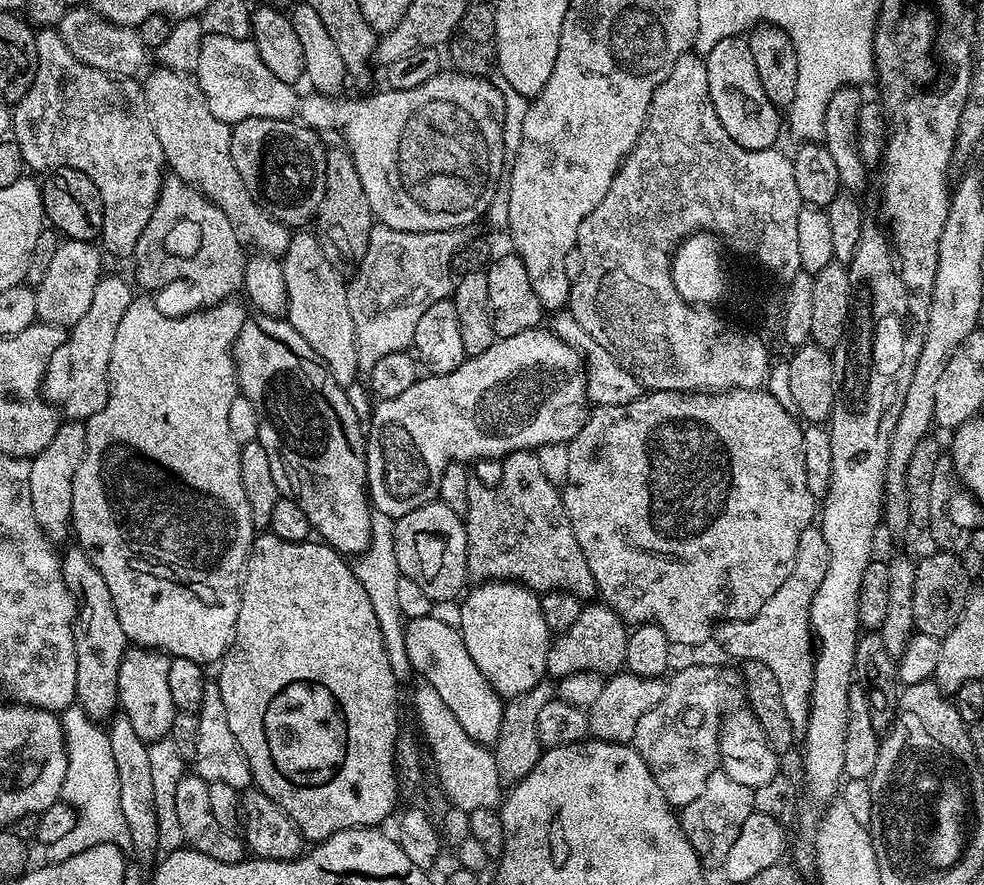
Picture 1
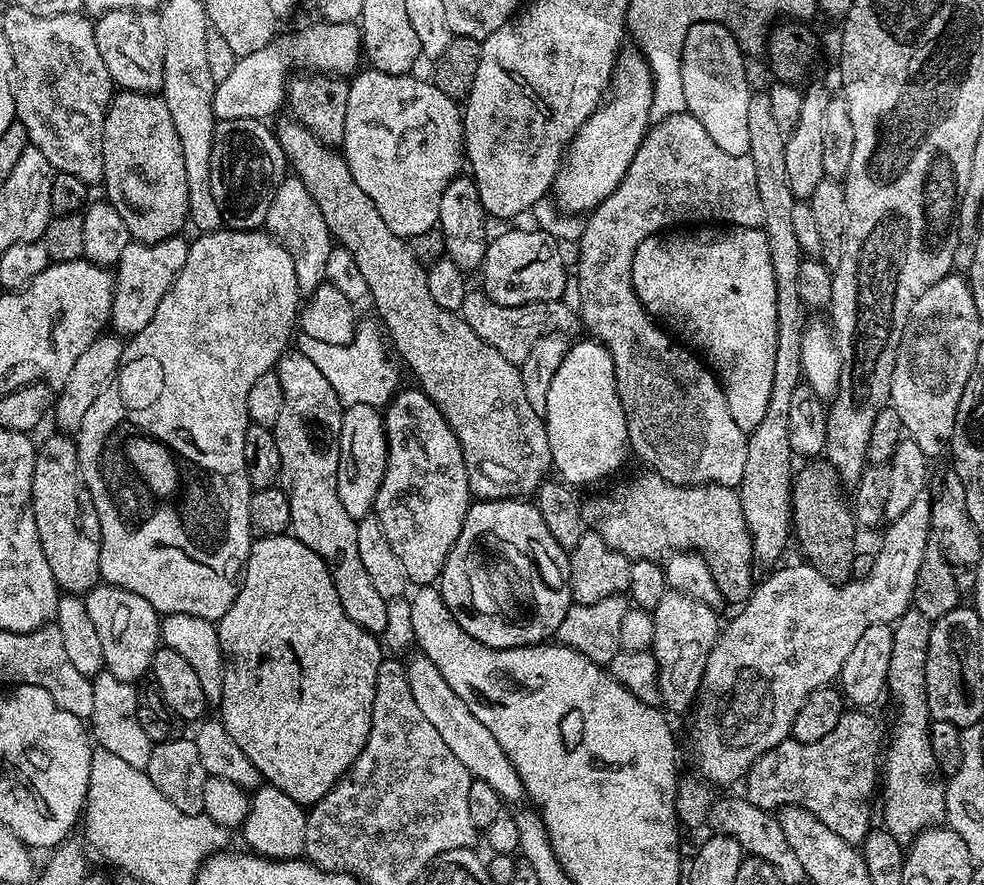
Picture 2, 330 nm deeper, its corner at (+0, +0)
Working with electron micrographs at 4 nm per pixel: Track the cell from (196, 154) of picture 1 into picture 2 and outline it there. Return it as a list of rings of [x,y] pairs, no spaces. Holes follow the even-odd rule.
[[[127,8],[110,10],[95,17],[92,29],[94,42],[98,42],[98,54],[110,70],[110,78],[117,89],[126,92],[160,92],[162,86],[162,58],[164,39],[159,15],[155,11],[143,12]]]

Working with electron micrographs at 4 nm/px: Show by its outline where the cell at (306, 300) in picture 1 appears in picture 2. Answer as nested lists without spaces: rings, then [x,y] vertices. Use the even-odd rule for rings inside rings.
[[[285,175],[284,181],[278,186],[278,194],[274,194],[274,202],[270,202],[270,210],[264,219],[264,228],[285,248],[290,258],[294,258],[296,287],[301,293],[310,294],[325,283],[327,258],[334,249],[334,241],[326,226],[326,218],[322,218],[322,210],[318,210],[318,202],[310,198],[310,190],[302,186],[296,175]]]

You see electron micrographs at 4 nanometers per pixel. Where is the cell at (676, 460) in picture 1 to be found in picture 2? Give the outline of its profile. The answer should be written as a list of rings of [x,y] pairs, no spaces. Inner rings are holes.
[[[644,470],[641,476],[624,480],[601,496],[592,496],[588,501],[585,499],[580,509],[585,525],[597,532],[606,546],[618,550],[629,560],[660,560],[673,552],[698,552],[706,566],[710,566],[714,582],[729,605],[743,605],[744,601],[752,597],[752,539],[742,514],[740,493],[735,487],[726,484],[671,484],[657,472]]]

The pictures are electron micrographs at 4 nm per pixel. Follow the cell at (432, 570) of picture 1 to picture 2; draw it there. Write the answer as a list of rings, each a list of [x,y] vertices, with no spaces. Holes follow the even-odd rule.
[[[411,387],[397,391],[382,412],[384,433],[388,439],[388,461],[382,486],[378,486],[374,514],[378,522],[382,522],[382,530],[386,530],[390,547],[394,549],[394,554],[398,554],[409,581],[416,586],[432,586],[439,581],[446,558],[454,542],[458,542],[462,522],[468,513],[470,493],[462,446],[454,430],[450,430],[442,410],[430,402],[428,395],[421,392],[419,387]]]

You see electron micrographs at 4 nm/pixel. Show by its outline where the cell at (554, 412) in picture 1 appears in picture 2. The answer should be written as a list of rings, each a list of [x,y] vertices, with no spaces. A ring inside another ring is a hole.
[[[350,404],[344,409],[340,431],[340,457],[338,458],[338,498],[346,514],[356,521],[375,509],[378,486],[386,474],[388,439],[384,433],[384,418],[379,408]]]

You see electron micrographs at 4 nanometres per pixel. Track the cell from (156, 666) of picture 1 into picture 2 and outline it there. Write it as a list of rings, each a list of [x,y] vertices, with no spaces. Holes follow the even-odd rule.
[[[103,582],[90,589],[84,596],[84,601],[102,645],[105,669],[122,682],[133,685],[143,676],[147,677],[152,671],[152,659],[156,649],[162,644],[161,613],[156,612],[154,606],[146,602],[146,598],[138,598],[138,594],[130,594],[130,590],[122,590]]]

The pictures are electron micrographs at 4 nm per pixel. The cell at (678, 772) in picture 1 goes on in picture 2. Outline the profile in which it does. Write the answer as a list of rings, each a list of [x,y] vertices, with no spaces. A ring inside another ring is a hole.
[[[921,498],[906,510],[906,514],[883,529],[880,553],[875,553],[872,572],[866,578],[832,584],[830,578],[822,578],[818,570],[806,562],[799,562],[789,568],[780,566],[769,571],[772,573],[753,587],[752,597],[737,611],[741,612],[729,624],[725,623],[716,637],[694,704],[692,756],[696,759],[695,771],[703,779],[713,786],[743,781],[762,754],[789,739],[802,702],[806,702],[814,690],[829,687],[839,677],[846,658],[850,658],[850,650],[858,646],[858,638],[862,638],[870,626],[895,624],[903,612],[913,607],[914,578],[918,578],[918,566],[922,566],[922,554],[926,554],[931,531],[932,506],[927,499]]]

